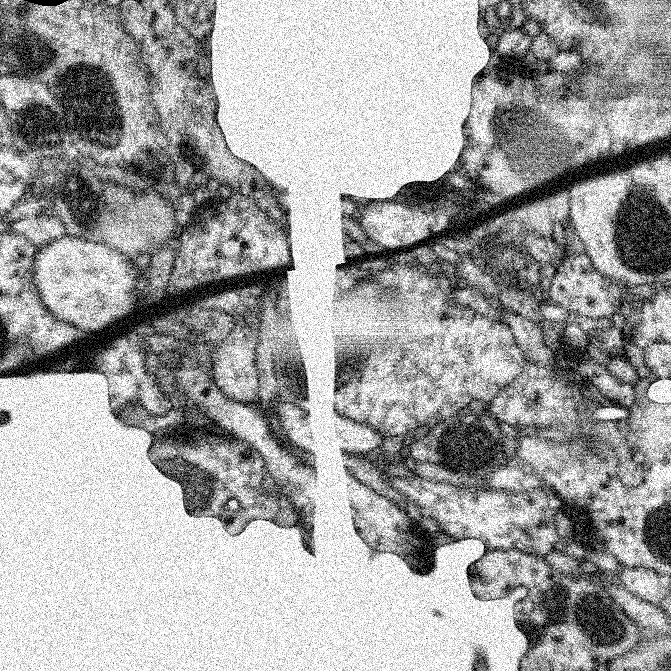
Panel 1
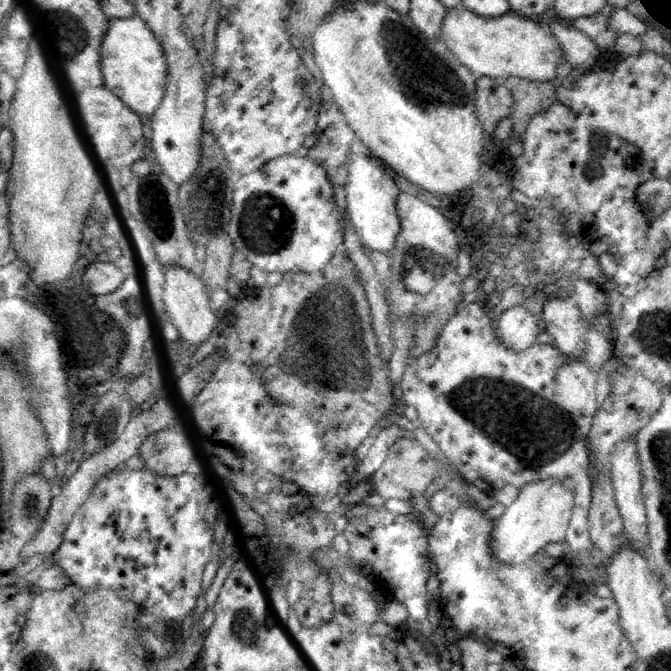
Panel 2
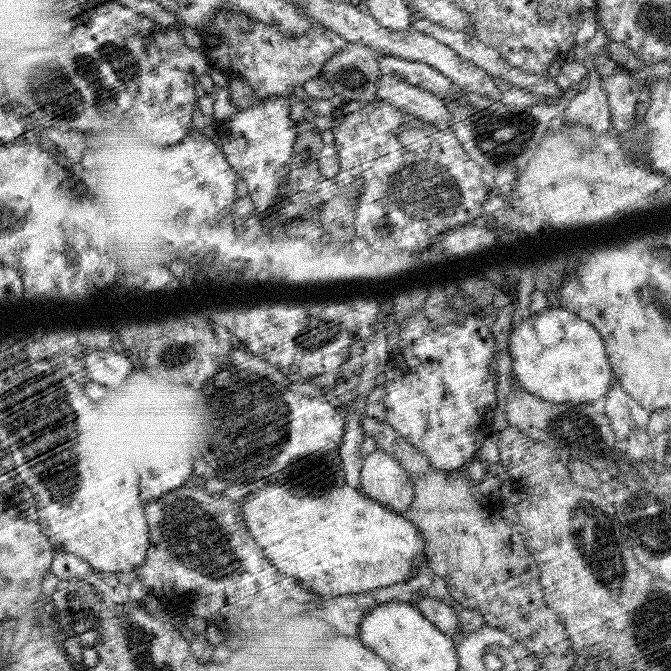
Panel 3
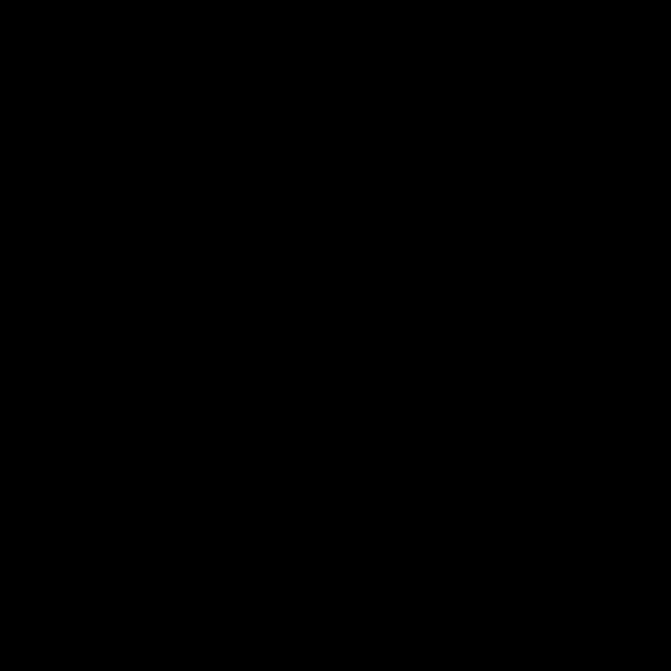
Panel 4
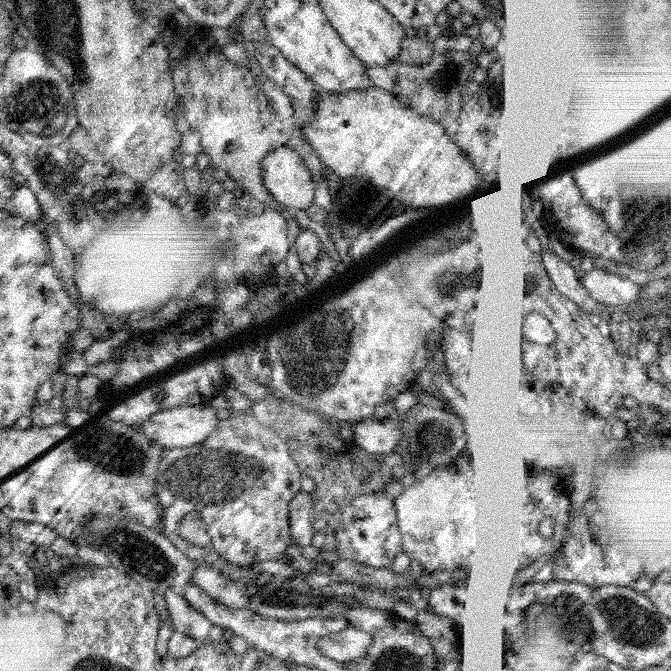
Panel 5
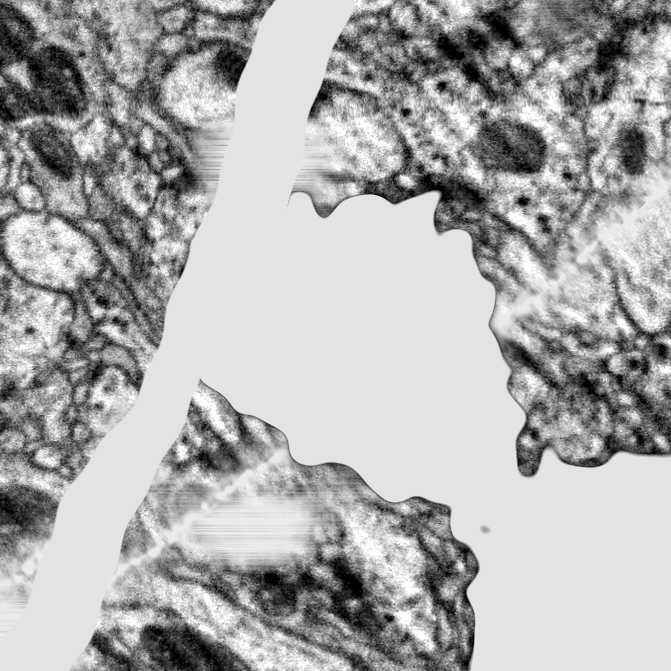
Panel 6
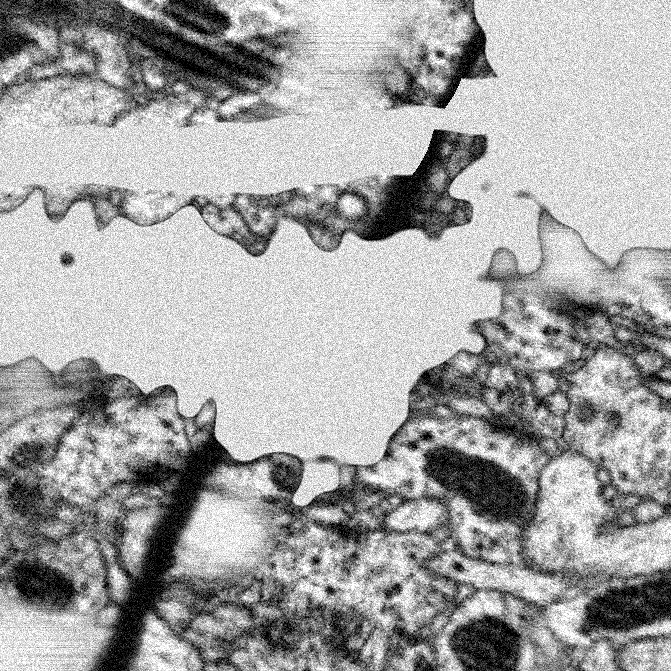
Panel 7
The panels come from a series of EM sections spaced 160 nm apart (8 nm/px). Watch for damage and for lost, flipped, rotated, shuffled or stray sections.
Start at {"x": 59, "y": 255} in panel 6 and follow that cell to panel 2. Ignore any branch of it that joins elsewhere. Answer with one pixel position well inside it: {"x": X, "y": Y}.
{"x": 137, "y": 72}

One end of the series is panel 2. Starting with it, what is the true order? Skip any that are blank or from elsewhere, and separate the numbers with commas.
2, 7, 6, 1, 3, 5

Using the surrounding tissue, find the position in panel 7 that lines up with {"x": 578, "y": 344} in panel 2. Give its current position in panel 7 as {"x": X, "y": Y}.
{"x": 434, "y": 566}

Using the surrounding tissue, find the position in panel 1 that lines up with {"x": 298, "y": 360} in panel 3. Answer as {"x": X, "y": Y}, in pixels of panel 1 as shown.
{"x": 414, "y": 267}

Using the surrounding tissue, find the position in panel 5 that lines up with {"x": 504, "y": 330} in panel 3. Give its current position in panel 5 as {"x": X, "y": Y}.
{"x": 155, "y": 305}

